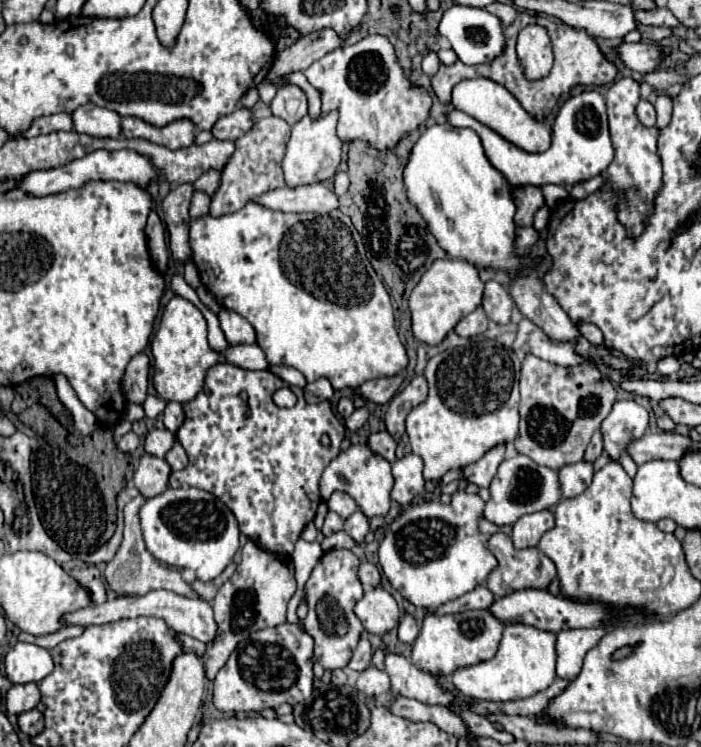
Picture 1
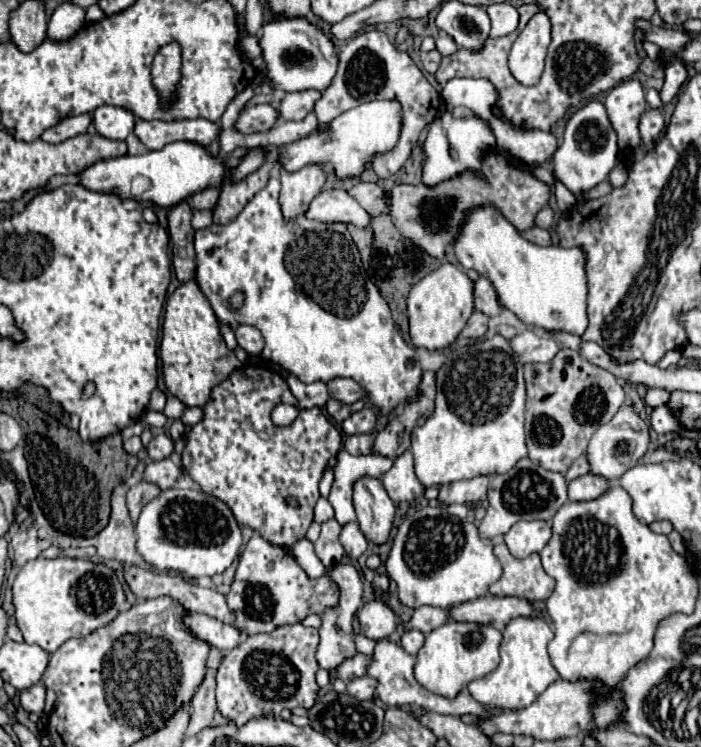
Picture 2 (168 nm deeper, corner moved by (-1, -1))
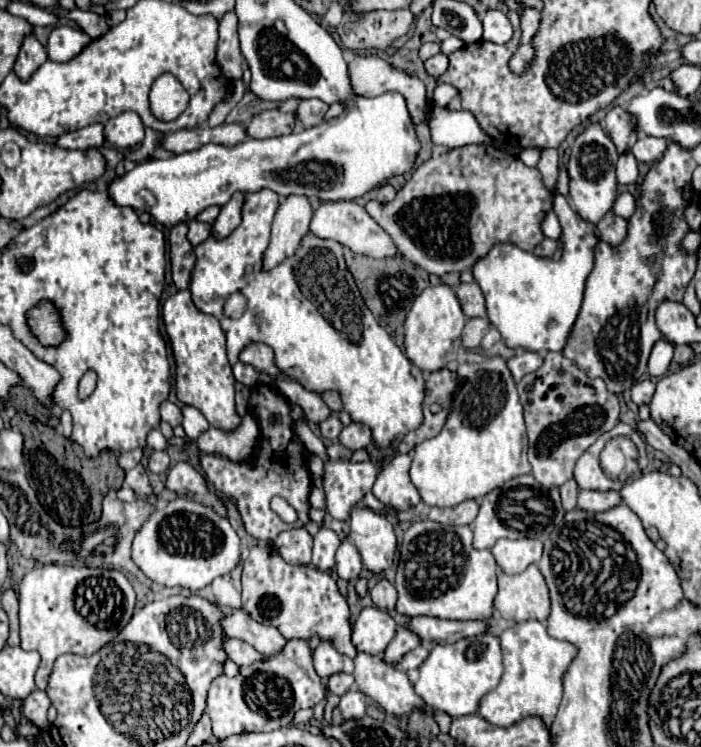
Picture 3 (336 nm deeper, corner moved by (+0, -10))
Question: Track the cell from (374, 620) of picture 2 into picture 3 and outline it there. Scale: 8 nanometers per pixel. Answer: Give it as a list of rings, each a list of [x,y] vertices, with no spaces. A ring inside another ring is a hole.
[[[364,608],[352,626],[352,644],[358,652],[382,654],[396,634],[396,624],[388,612]]]

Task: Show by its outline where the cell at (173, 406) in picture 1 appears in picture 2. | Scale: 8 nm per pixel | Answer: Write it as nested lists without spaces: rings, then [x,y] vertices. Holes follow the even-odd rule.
[[[187,407],[185,411],[183,411],[183,415],[179,417],[179,421],[183,423],[183,425],[195,425],[195,423],[199,423],[201,421],[201,417],[203,417],[203,411],[199,409],[199,407]]]

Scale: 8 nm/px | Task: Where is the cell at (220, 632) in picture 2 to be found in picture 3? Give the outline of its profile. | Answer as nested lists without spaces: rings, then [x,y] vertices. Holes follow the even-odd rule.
[[[236,638],[224,640],[224,650],[228,652],[228,658],[234,660],[238,666],[250,666],[258,660],[266,660],[264,654],[256,652],[250,644],[246,644],[242,640],[236,640]]]

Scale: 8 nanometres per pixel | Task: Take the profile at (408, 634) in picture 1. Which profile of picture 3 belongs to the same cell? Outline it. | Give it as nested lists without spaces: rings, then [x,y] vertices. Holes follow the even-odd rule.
[[[418,646],[418,648],[414,648],[412,652],[408,652],[408,654],[402,658],[400,668],[402,668],[404,672],[416,670],[416,668],[426,660],[426,656],[428,656],[428,648],[426,648],[426,646]]]

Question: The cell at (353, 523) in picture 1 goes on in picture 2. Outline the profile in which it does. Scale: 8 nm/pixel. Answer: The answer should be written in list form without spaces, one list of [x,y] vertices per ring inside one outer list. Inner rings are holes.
[[[351,521],[351,523],[343,525],[341,545],[345,547],[345,551],[347,551],[347,555],[349,555],[351,559],[357,559],[359,555],[363,555],[363,553],[367,551],[367,539],[365,539],[365,535],[361,533],[357,521]]]

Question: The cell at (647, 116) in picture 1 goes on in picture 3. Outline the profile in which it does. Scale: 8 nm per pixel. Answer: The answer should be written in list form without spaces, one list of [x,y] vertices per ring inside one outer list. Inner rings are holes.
[[[638,136],[638,142],[632,146],[632,154],[636,156],[638,162],[644,162],[644,164],[654,164],[656,160],[660,160],[660,156],[664,154],[666,150],[666,140],[664,138],[652,138],[652,136]]]

